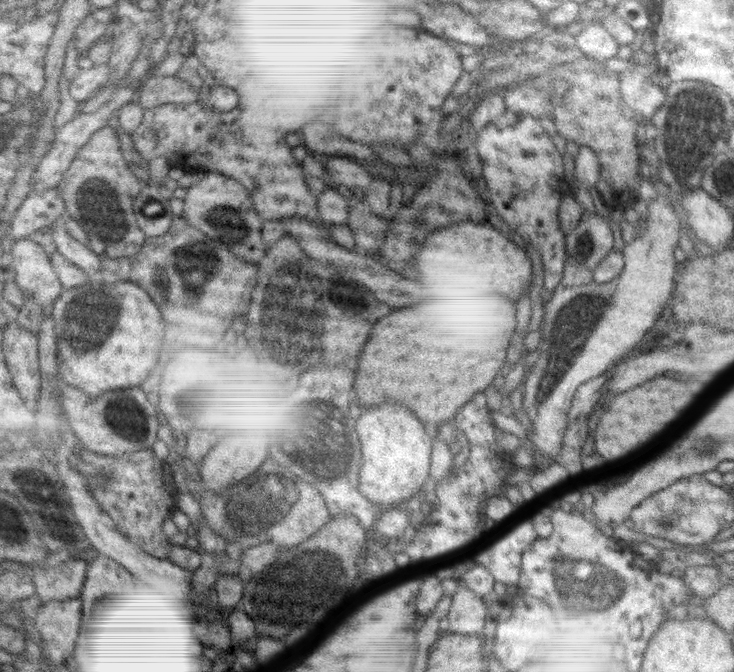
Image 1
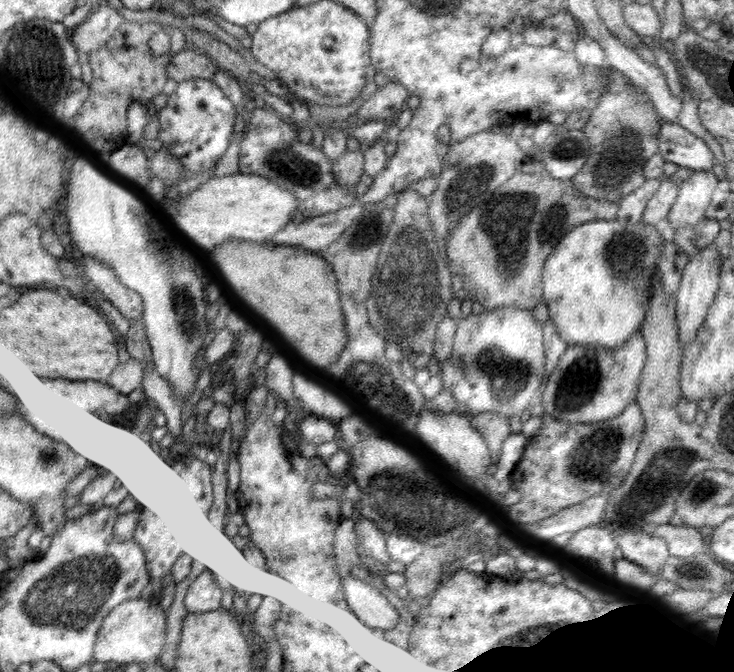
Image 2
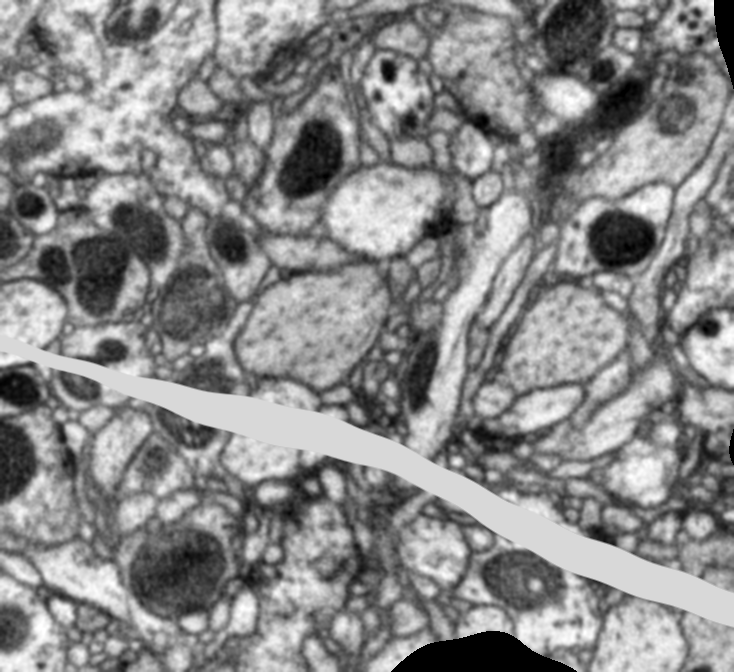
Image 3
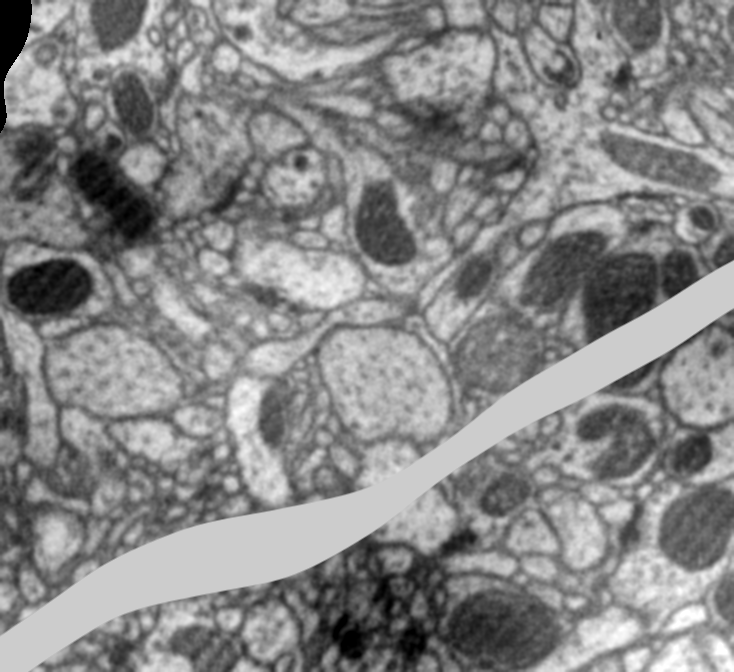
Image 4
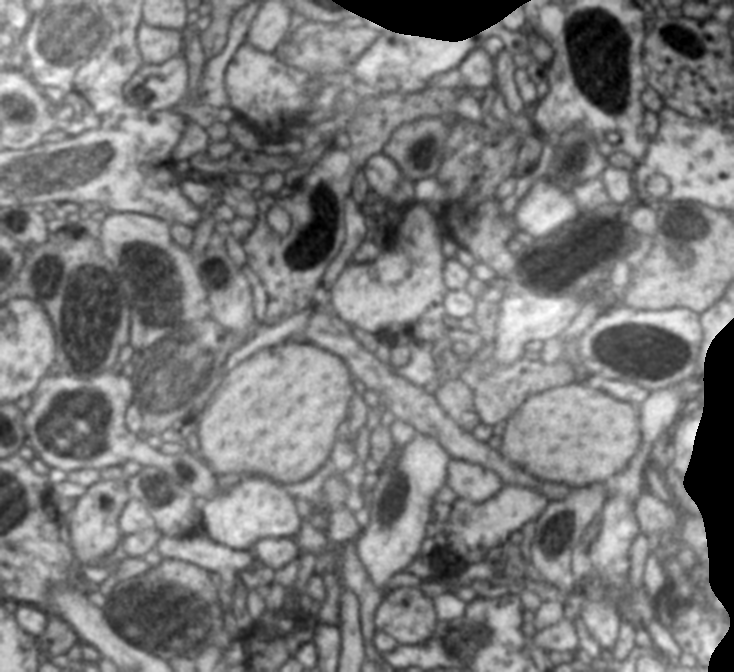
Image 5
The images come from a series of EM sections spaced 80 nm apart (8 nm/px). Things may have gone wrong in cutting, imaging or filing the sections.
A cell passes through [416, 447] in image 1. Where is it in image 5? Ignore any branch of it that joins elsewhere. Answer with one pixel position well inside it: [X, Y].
[258, 508]

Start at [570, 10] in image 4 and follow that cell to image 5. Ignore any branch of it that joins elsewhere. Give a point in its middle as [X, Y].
[155, 46]

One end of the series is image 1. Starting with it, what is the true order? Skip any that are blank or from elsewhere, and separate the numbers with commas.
1, 2, 3, 4, 5

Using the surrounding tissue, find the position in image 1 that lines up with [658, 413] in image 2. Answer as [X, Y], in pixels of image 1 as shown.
[48, 439]

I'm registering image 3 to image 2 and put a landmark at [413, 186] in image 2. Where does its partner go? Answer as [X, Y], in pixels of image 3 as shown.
[189, 212]

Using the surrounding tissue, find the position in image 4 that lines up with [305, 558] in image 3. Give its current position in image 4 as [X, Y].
[376, 626]

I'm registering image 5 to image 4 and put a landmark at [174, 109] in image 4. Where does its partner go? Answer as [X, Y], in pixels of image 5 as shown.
[522, 150]

